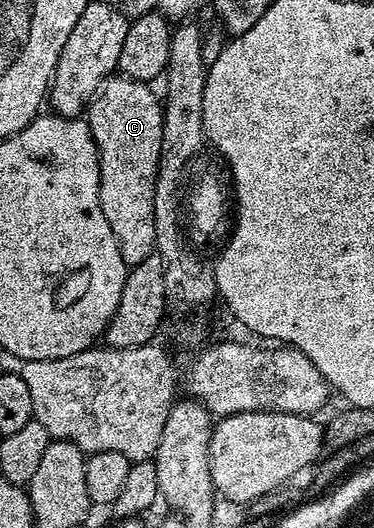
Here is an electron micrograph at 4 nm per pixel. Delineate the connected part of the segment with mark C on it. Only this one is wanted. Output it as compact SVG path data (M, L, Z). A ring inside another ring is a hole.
M112 76L85 111L85 121L99 153L101 212L105 212L109 228L113 228L121 260L129 268L156 253L153 196L161 156L164 103L151 89L146 82Z

